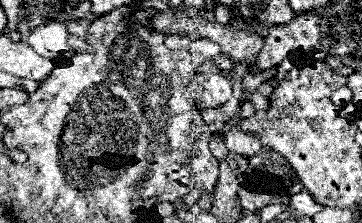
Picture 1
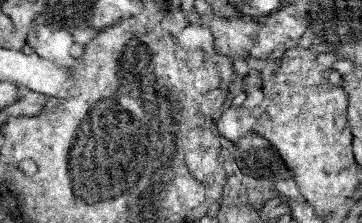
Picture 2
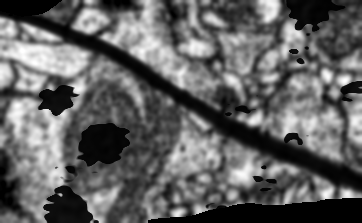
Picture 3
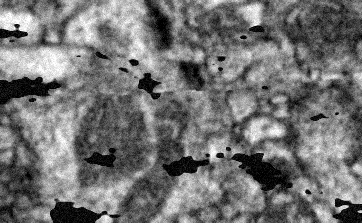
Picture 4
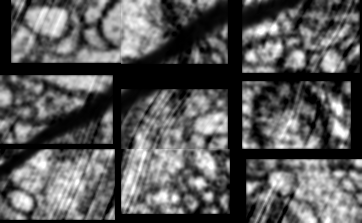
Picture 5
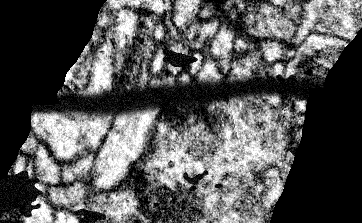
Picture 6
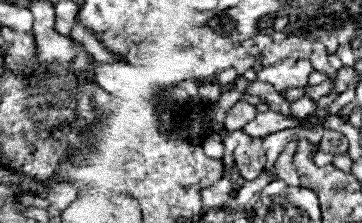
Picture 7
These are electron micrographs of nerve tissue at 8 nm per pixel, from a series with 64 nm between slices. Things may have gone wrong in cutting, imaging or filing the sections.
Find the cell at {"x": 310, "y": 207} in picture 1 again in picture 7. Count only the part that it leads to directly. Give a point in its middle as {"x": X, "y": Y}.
{"x": 286, "y": 169}

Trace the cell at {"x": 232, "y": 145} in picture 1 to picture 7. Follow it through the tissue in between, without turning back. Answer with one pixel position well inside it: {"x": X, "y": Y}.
{"x": 239, "y": 116}

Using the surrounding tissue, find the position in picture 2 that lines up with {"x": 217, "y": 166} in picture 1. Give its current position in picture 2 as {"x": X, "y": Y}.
{"x": 226, "y": 179}

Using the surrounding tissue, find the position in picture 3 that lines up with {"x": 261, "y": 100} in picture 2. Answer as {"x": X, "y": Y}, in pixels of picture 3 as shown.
{"x": 261, "y": 119}

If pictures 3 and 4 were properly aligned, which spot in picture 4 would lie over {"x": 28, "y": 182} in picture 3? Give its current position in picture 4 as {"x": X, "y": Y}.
{"x": 39, "y": 177}

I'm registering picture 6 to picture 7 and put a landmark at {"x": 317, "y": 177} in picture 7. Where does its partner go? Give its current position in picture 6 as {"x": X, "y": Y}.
{"x": 295, "y": 27}

